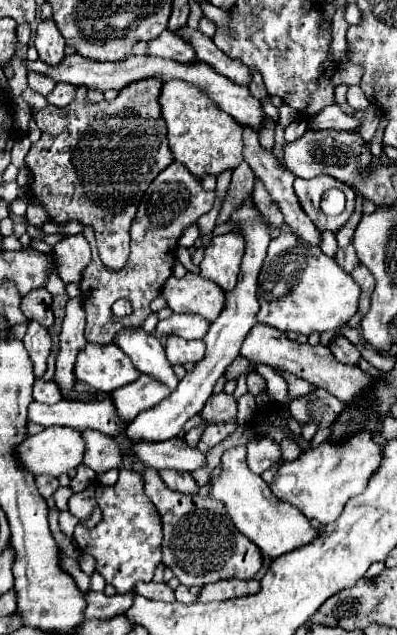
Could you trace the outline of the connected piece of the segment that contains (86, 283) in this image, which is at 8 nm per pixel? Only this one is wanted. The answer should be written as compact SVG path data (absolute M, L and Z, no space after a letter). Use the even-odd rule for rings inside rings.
M173 162L167 166L147 188L137 216L131 224L131 256L127 260L127 266L123 266L119 272L107 270L97 252L93 228L85 226L83 236L89 240L93 258L83 270L83 280L81 280L81 300L83 308L87 312L87 328L85 328L85 338L87 342L97 342L97 344L113 344L115 336L121 330L127 328L141 328L145 318L151 314L149 302L161 294L161 282L171 276L173 264L175 264L175 252L177 252L177 242L187 226L197 222L199 216L211 210L213 206L213 192L205 192L199 178L189 174L185 166L179 162ZM127 298L133 304L133 314L123 320L113 320L111 318L111 306L119 300Z

